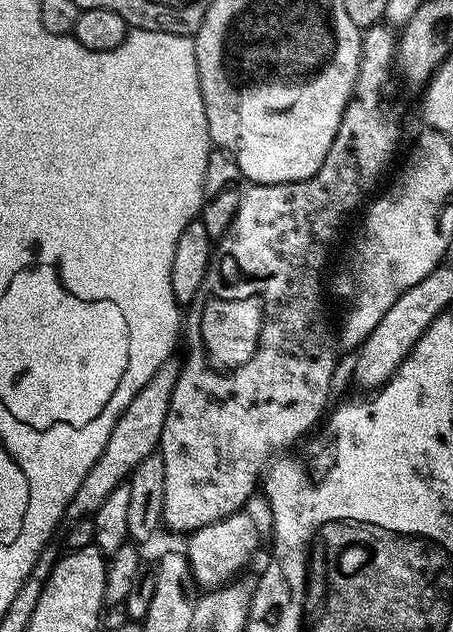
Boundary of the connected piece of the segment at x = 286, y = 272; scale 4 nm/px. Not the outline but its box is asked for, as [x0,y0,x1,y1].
[158,23,400,535]

